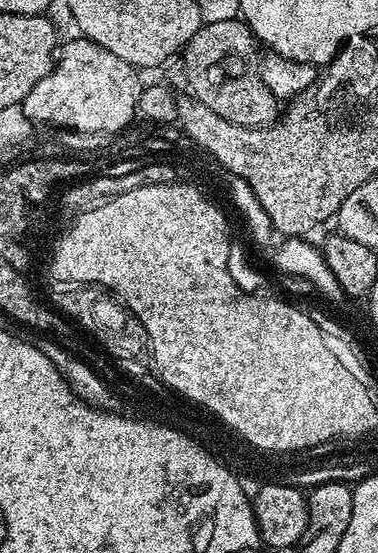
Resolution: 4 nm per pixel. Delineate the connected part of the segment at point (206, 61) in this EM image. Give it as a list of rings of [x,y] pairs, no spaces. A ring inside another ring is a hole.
[[[241,17],[203,24],[196,32],[196,36],[188,40],[184,51],[186,82],[190,85],[189,93],[204,104],[208,104],[208,108],[212,108],[216,116],[224,116],[224,120],[232,120],[232,124],[266,128],[279,121],[280,102],[261,79],[260,54],[254,51],[254,46],[256,47],[254,33],[250,31],[249,26],[242,21]]]

